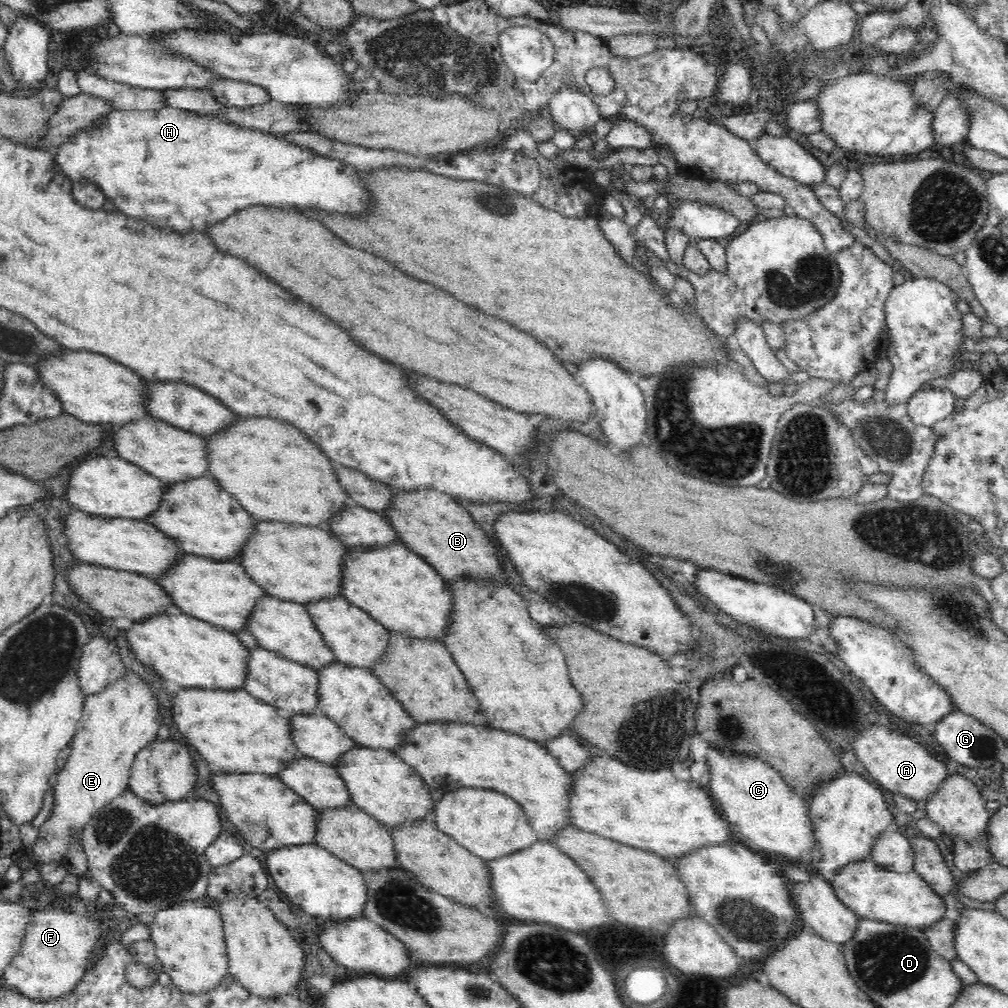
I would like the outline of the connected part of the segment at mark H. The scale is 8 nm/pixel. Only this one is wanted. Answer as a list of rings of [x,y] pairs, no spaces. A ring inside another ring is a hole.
[[[168,106],[162,111],[116,109],[97,127],[77,132],[68,142],[53,150],[58,168],[73,182],[84,179],[96,181],[107,199],[114,201],[128,216],[164,226],[168,224],[166,218],[174,210],[172,226],[176,226],[176,232],[188,232],[190,228],[202,232],[208,224],[234,214],[238,208],[254,204],[282,204],[328,214],[344,214],[350,218],[368,218],[370,212],[376,210],[369,184],[353,164],[338,157],[320,156],[314,149],[297,145],[284,135],[274,135],[182,108]],[[154,204],[160,206],[156,212],[150,208]]]

